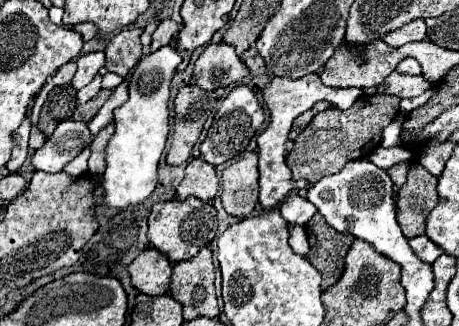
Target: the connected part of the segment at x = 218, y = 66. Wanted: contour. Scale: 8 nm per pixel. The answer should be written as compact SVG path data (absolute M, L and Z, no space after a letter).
M224 42L208 44L194 66L194 84L202 90L218 90L242 80L246 74L248 68L232 46Z

